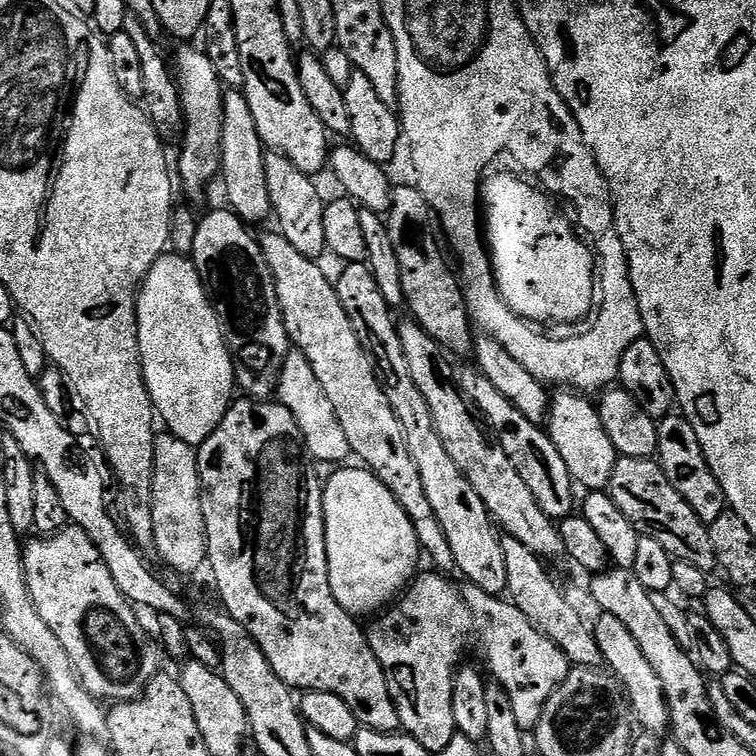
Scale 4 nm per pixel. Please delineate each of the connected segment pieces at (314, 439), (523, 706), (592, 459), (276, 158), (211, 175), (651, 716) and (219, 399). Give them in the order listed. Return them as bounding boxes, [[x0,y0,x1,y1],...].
[[275,350,352,466],[366,570,570,754],[546,390,618,490],[265,150,328,258],[174,46,226,192],[594,612,670,733],[136,254,238,444]]

